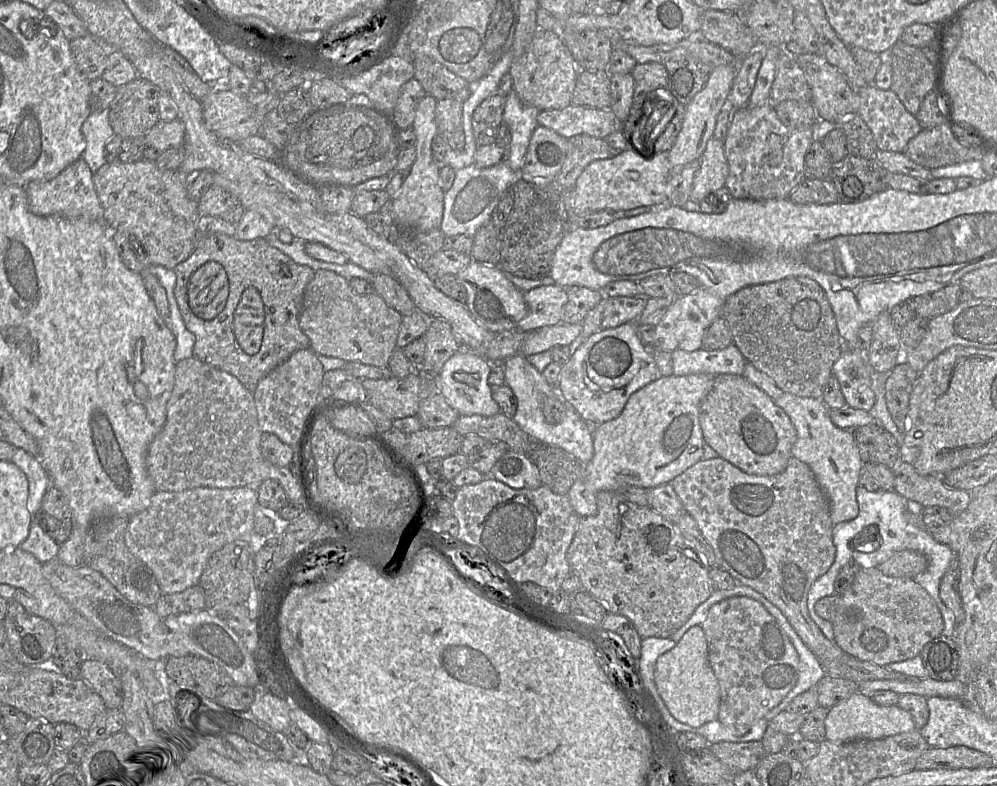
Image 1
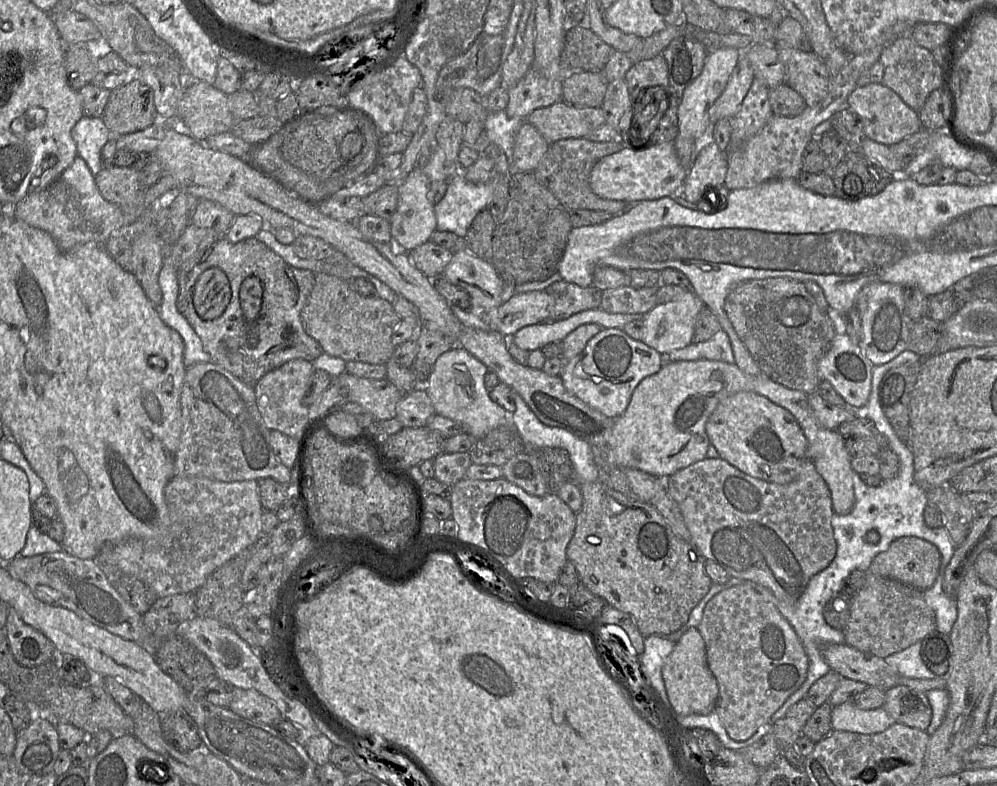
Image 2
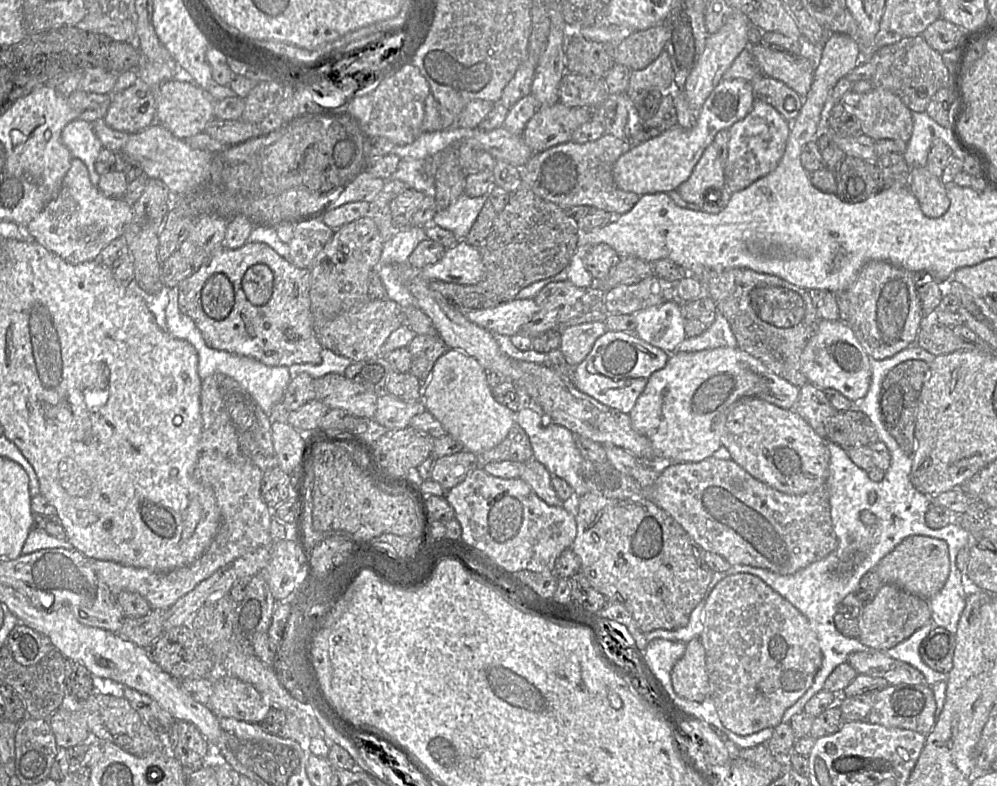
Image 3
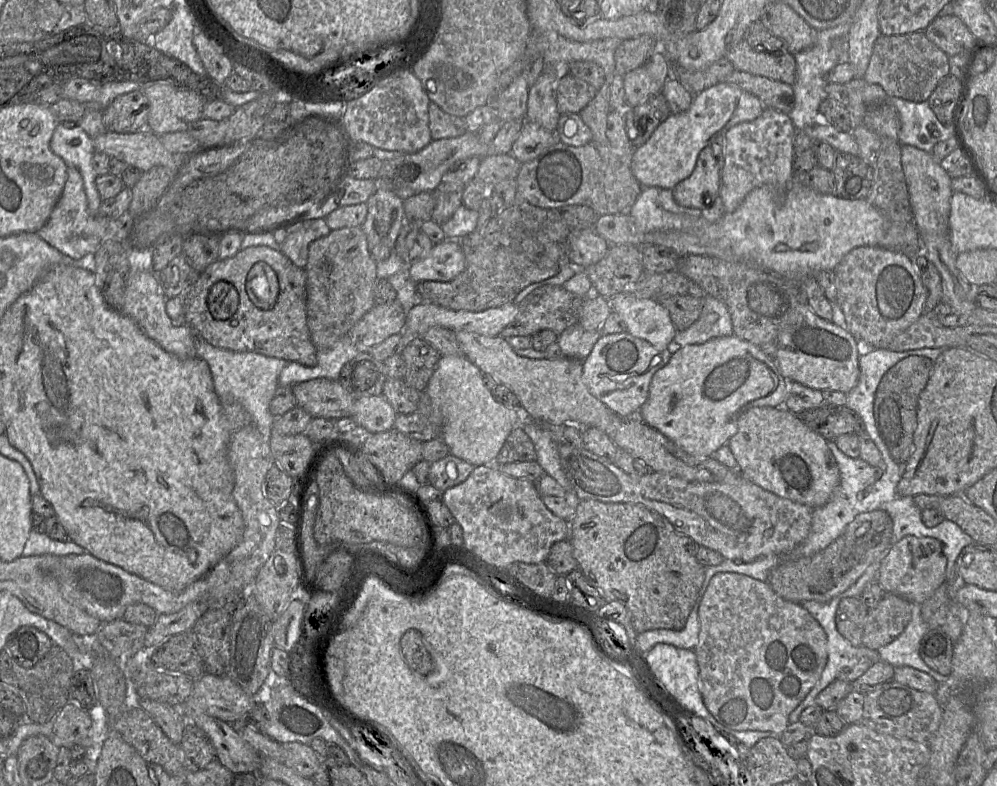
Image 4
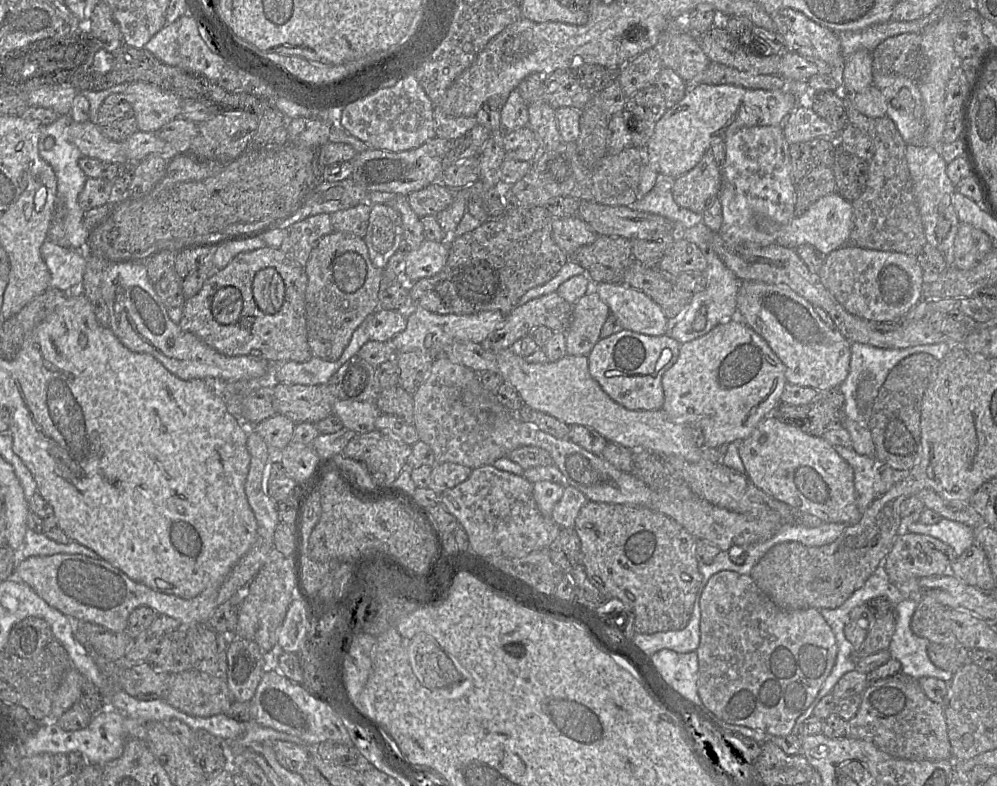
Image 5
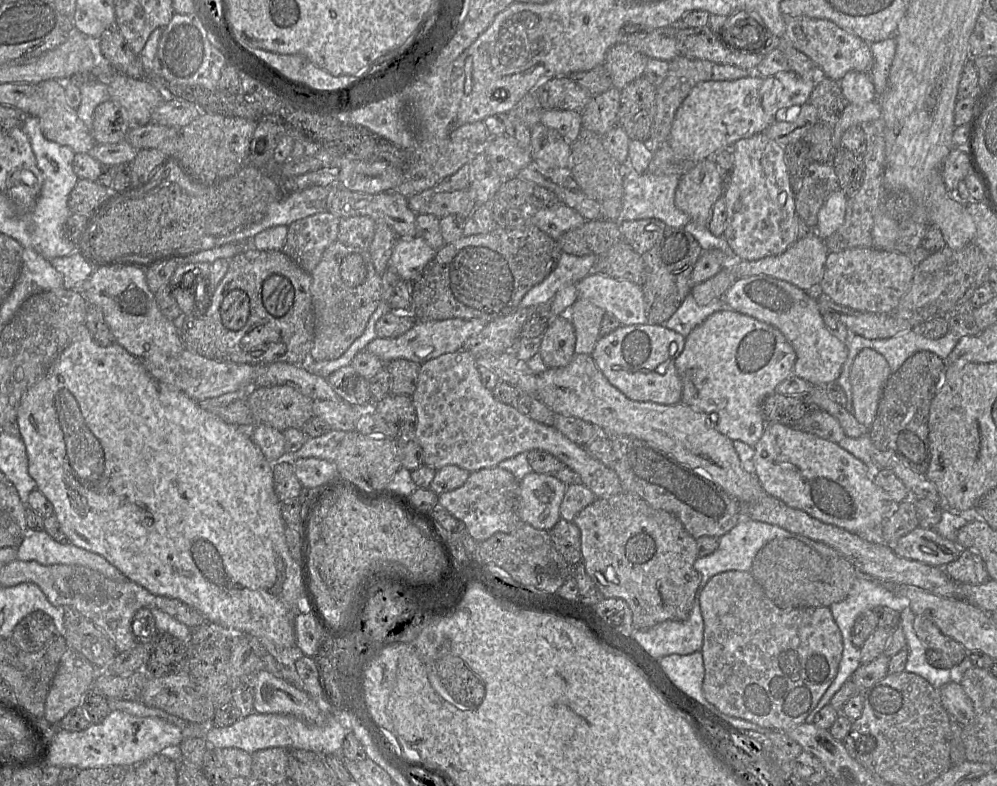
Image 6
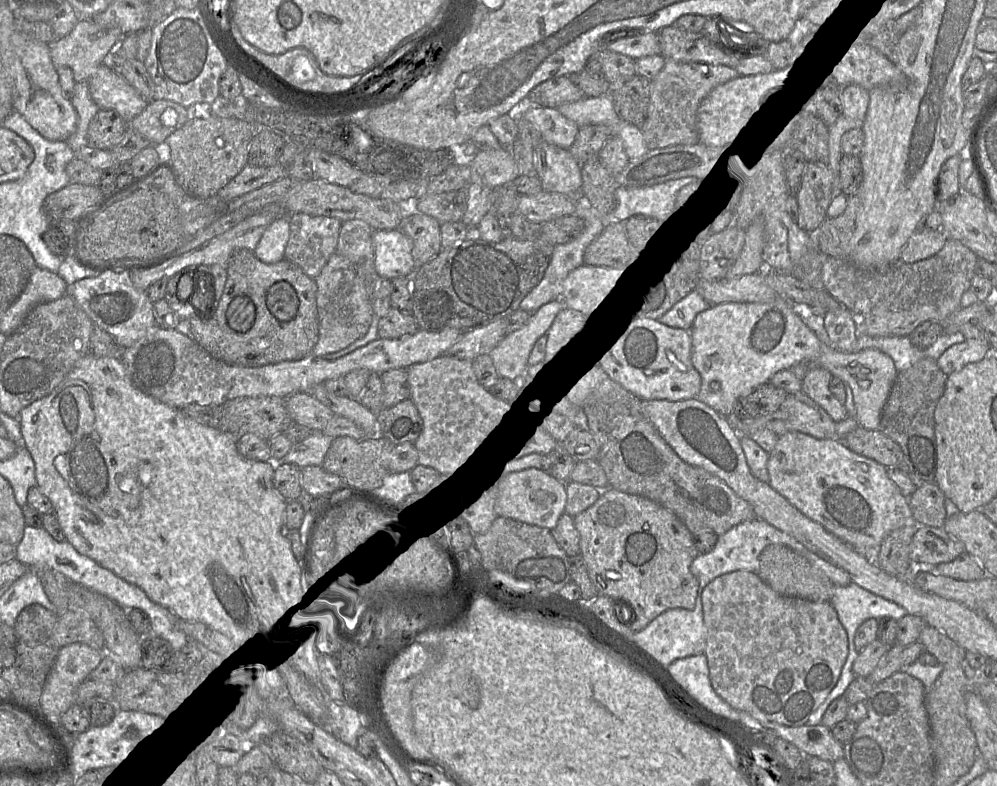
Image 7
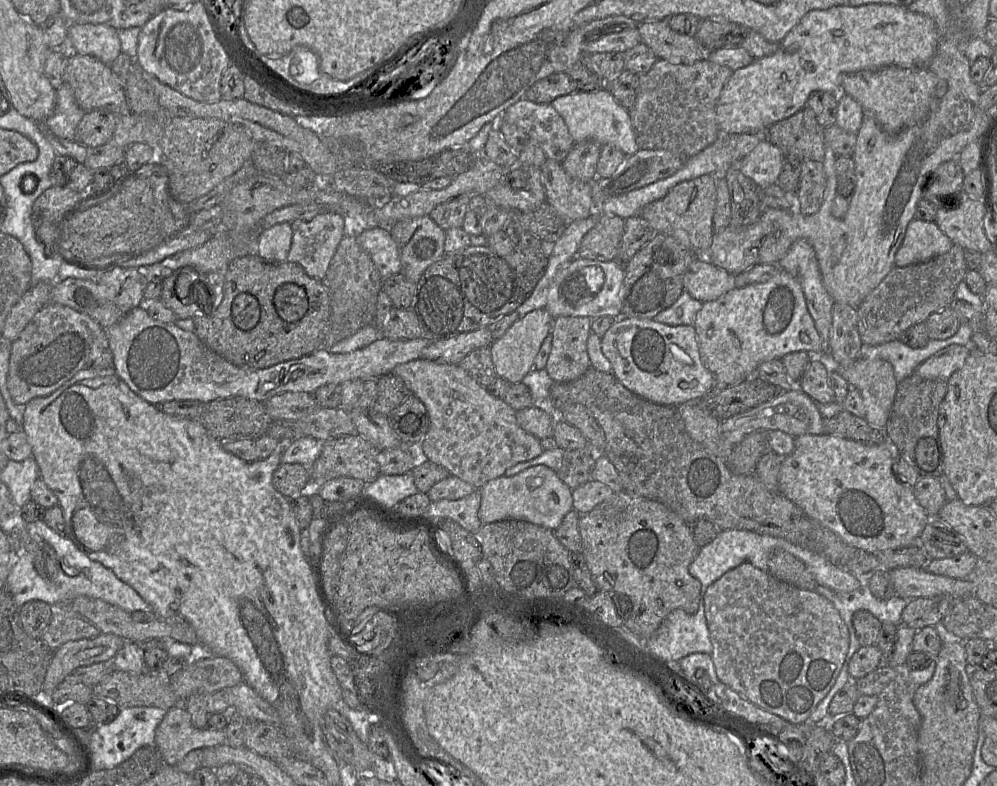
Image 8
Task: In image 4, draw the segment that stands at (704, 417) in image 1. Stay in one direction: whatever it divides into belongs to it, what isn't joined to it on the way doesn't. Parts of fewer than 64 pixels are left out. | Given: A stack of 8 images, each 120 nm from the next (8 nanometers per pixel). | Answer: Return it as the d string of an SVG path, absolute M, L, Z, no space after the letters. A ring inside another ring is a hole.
M749 407L737 419L737 432L726 444L738 464L740 474L780 497L804 504L812 509L825 505L840 481L836 460L822 436L812 431L800 418L784 407Z

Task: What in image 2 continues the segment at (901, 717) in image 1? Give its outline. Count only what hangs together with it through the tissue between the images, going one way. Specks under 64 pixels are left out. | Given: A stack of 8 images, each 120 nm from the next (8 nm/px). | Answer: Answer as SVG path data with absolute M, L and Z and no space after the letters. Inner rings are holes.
M854 701L836 705L831 712L833 730L876 734L885 731L896 723L882 708L862 710L855 706Z

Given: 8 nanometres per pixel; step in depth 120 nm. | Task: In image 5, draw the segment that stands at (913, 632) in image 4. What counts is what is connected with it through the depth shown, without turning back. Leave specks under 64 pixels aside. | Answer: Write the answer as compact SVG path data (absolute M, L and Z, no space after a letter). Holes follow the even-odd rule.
M905 599L894 607L896 626L888 650L891 658L900 661L901 673L916 679L934 677L948 683L953 673L936 667L929 659L929 640L913 633L911 621L918 599Z

